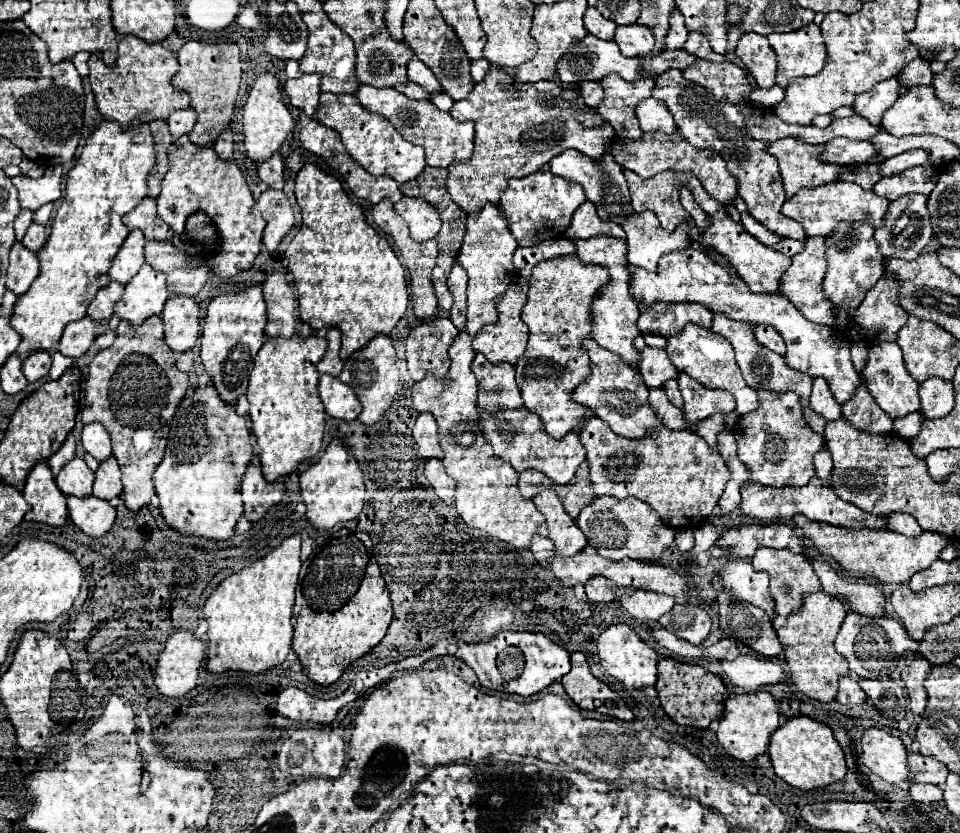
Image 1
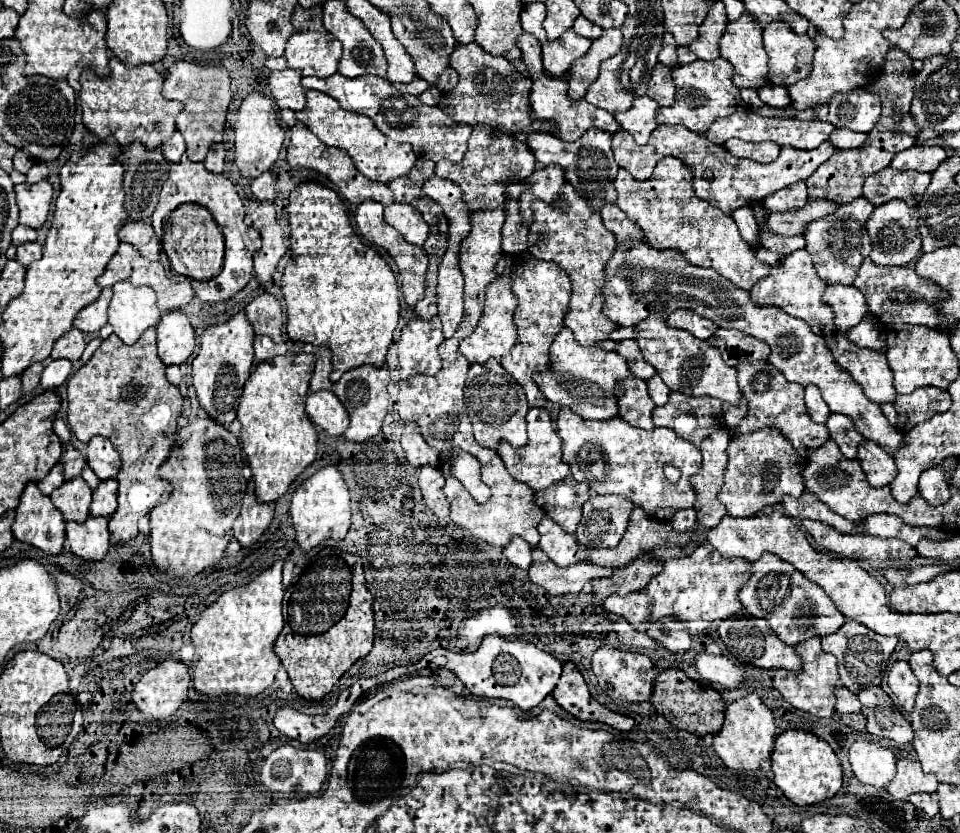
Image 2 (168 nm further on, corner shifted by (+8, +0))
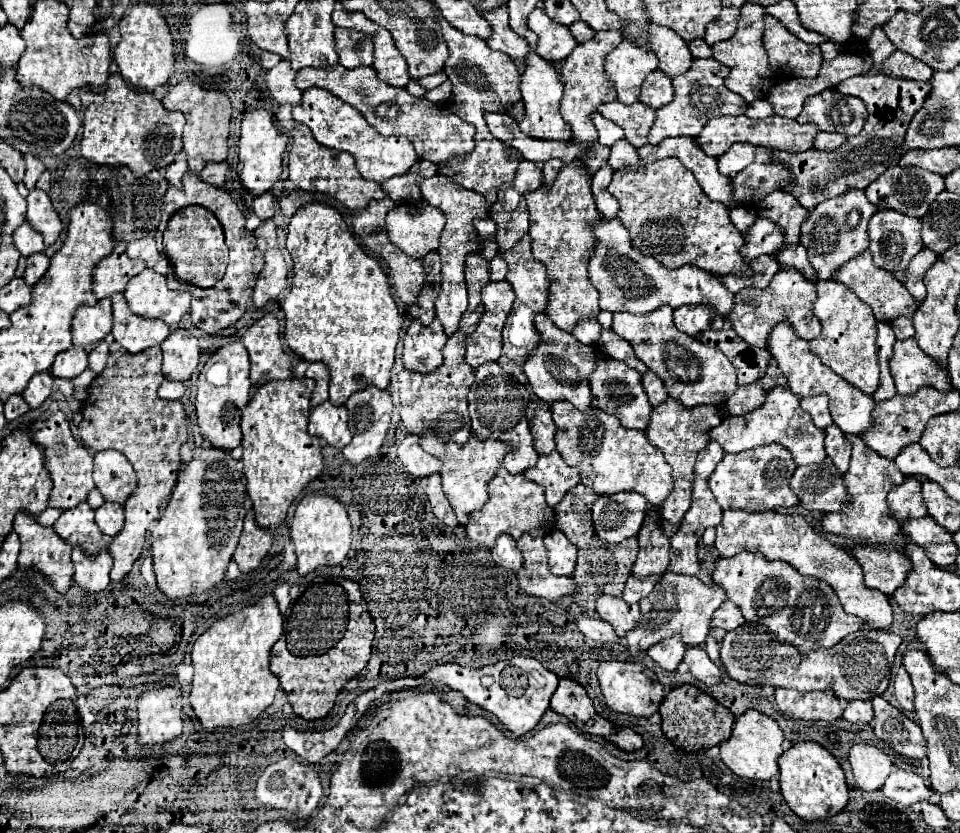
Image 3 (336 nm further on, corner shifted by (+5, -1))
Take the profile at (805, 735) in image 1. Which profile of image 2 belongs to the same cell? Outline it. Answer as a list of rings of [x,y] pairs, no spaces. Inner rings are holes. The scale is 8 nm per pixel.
[[[789,729],[775,739],[775,749],[771,753],[773,763],[773,783],[783,791],[783,795],[795,805],[819,803],[833,797],[841,789],[841,763],[829,743],[819,739],[809,731]]]

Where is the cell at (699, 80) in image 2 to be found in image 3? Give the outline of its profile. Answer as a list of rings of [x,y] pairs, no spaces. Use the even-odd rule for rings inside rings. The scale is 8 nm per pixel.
[[[694,58],[690,70],[672,80],[674,92],[676,92],[674,100],[670,104],[666,104],[664,108],[656,110],[656,120],[654,120],[654,126],[650,128],[648,142],[660,144],[668,136],[690,136],[690,138],[694,138],[704,128],[706,120],[712,120],[712,118],[724,116],[724,114],[730,114],[730,116],[744,114],[748,104],[742,100],[742,96],[730,92],[724,86],[724,78],[728,76],[728,72],[730,70],[714,58],[702,58],[702,60]]]

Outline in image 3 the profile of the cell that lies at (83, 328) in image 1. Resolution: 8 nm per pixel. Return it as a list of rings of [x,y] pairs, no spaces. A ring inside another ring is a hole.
[[[74,346],[56,356],[56,360],[52,364],[52,376],[72,380],[72,378],[80,376],[86,368],[88,368],[88,354],[84,352],[84,348]]]

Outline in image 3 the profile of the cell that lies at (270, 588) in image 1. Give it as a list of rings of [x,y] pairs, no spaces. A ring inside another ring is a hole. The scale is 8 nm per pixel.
[[[266,594],[266,598],[258,604],[214,622],[194,642],[194,682],[190,690],[190,706],[206,732],[246,726],[272,704],[280,682],[270,672],[270,652],[282,632],[284,628],[278,604],[272,594]]]

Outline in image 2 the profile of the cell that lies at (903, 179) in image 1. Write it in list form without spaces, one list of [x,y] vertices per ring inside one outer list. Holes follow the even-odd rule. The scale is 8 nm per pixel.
[[[887,167],[865,179],[863,197],[875,207],[891,199],[903,199],[907,205],[917,205],[929,183],[931,173],[897,171],[893,167]]]

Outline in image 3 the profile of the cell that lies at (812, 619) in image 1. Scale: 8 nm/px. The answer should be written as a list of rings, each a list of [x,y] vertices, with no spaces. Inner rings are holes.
[[[776,690],[778,708],[796,720],[824,720],[834,722],[842,716],[846,702],[836,700],[830,692],[798,692],[798,690]]]

